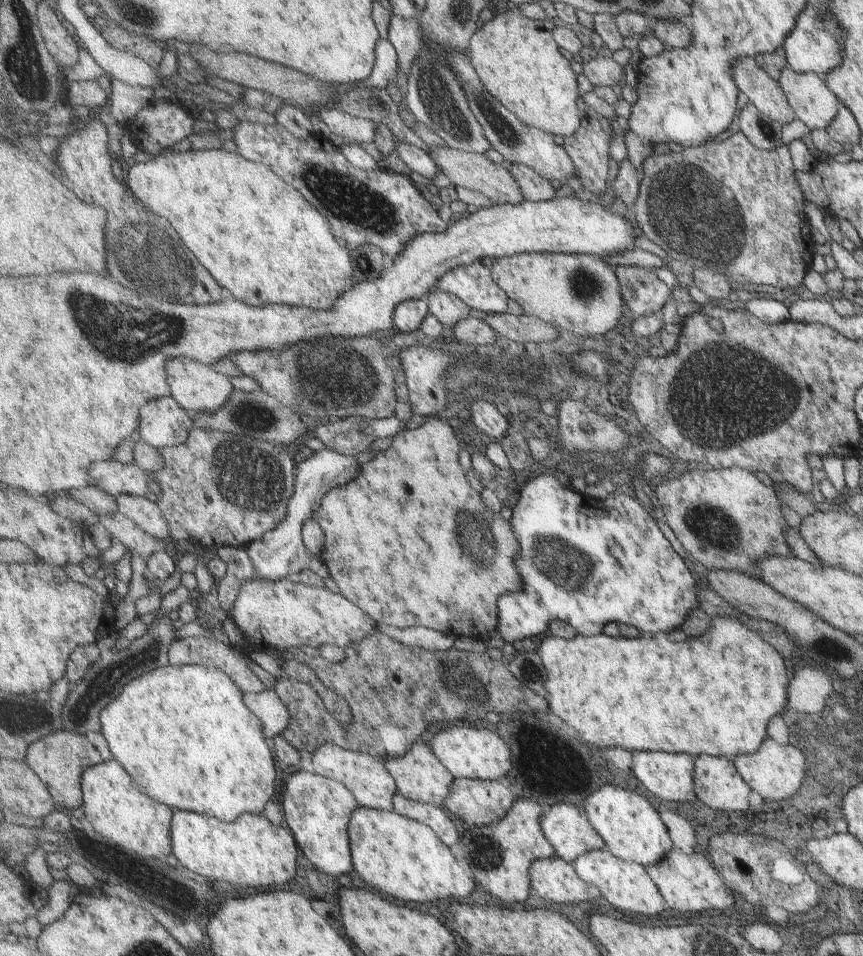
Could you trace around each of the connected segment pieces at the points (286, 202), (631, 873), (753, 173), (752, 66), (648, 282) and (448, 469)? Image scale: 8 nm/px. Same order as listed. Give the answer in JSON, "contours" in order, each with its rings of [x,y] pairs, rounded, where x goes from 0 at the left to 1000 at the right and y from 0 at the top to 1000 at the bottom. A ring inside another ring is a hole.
{"contours":[[[[247,156],[247,157],[221,157],[217,159],[197,159],[195,157],[187,159],[181,164],[175,165],[175,167],[168,169],[168,171],[160,171],[154,174],[149,175],[148,181],[146,183],[143,183],[146,187],[146,192],[149,195],[151,200],[154,201],[155,205],[159,205],[160,209],[166,209],[170,215],[175,215],[180,222],[184,222],[187,226],[194,226],[194,228],[198,228],[198,232],[203,234],[203,238],[207,241],[207,245],[210,245],[210,249],[212,249],[212,253],[226,264],[226,268],[235,274],[235,278],[251,291],[251,295],[256,297],[256,299],[261,301],[265,301],[268,305],[263,305],[263,308],[269,308],[271,312],[275,312],[275,314],[279,314],[283,318],[286,318],[291,321],[298,321],[298,320],[309,320],[309,319],[333,319],[337,321],[356,321],[360,322],[363,324],[384,324],[389,322],[390,314],[395,312],[400,308],[400,305],[407,303],[409,301],[409,276],[407,276],[407,265],[404,265],[404,260],[400,259],[400,257],[395,257],[394,253],[390,253],[390,249],[386,247],[386,243],[384,243],[384,232],[381,232],[380,228],[375,226],[374,223],[370,222],[344,197],[340,197],[337,192],[333,192],[326,184],[322,184],[314,176],[312,176],[311,173],[307,173],[306,171],[301,171],[300,167],[293,167],[286,165],[282,165],[279,161],[277,161],[275,158],[272,159],[263,159],[263,157],[258,156]]],[[[703,887],[673,894],[664,903],[672,917],[677,922],[683,922],[683,925],[688,925],[716,955],[736,954],[745,958],[757,958],[768,952],[768,938],[745,905],[720,900]]],[[[857,137],[847,142],[835,146],[835,149],[827,149],[819,146],[817,151],[810,151],[805,154],[791,154],[787,159],[780,159],[775,156],[775,160],[766,163],[759,162],[750,163],[744,171],[744,178],[740,183],[743,195],[740,203],[736,207],[733,213],[733,222],[736,222],[738,234],[742,237],[742,245],[750,247],[752,252],[762,256],[766,260],[773,262],[773,266],[779,270],[780,276],[789,276],[796,285],[801,282],[808,285],[808,281],[823,281],[826,285],[839,287],[846,296],[873,296],[893,298],[896,301],[903,301],[905,305],[915,305],[920,302],[928,304],[929,292],[932,286],[940,275],[940,268],[944,255],[939,249],[939,236],[934,232],[930,222],[930,211],[928,211],[928,199],[926,190],[919,182],[919,172],[912,159],[912,152],[904,152],[898,157],[881,157],[875,152],[867,147]]],[[[861,59],[849,65],[847,79],[854,92],[863,98],[863,103],[873,112],[888,120],[892,126],[912,130],[920,126],[919,114],[914,113],[908,96],[900,85],[895,84],[873,63],[870,59]]],[[[713,278],[716,297],[731,332],[758,329],[778,314],[773,298],[759,289],[757,281],[738,278]]],[[[514,432],[510,437],[509,435],[497,436],[490,446],[466,450],[459,457],[453,458],[454,463],[448,472],[437,475],[429,480],[428,483],[430,481],[432,483],[430,485],[426,483],[423,486],[425,490],[423,487],[418,488],[417,497],[411,502],[404,502],[403,507],[386,510],[374,521],[372,531],[370,531],[367,537],[367,544],[378,559],[378,572],[374,579],[372,579],[372,585],[380,592],[384,604],[393,613],[400,626],[409,628],[419,639],[423,639],[436,650],[445,651],[461,658],[492,655],[496,658],[506,657],[506,661],[520,662],[520,665],[561,668],[567,665],[567,661],[576,659],[577,628],[579,623],[587,621],[590,618],[604,619],[607,614],[605,604],[598,596],[598,586],[603,585],[605,573],[596,558],[594,548],[592,548],[591,544],[585,544],[578,536],[567,531],[559,523],[559,517],[546,510],[546,506],[543,506],[543,494],[540,494],[537,487],[534,487],[534,483],[532,483],[532,475],[534,475],[535,467],[532,464],[532,460],[530,460],[530,456],[527,456],[527,450],[525,450],[525,446],[521,444],[523,439],[518,438],[519,432]],[[409,573],[418,573],[418,579],[416,579],[418,583],[407,583],[411,579]]]]}

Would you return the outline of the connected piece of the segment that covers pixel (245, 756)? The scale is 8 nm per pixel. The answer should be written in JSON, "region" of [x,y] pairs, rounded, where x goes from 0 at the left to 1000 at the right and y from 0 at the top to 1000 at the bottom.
{"region":[[[200,695],[176,701],[147,715],[143,724],[122,743],[117,745],[116,767],[122,773],[125,783],[136,797],[145,799],[145,805],[161,819],[175,833],[182,833],[189,841],[196,841],[207,847],[226,847],[242,854],[251,855],[254,858],[272,860],[278,854],[293,850],[302,853],[307,847],[307,841],[316,838],[319,822],[321,822],[321,801],[316,785],[312,782],[312,774],[308,769],[306,755],[298,746],[294,746],[285,735],[283,724],[258,700],[251,698],[239,698],[238,696],[203,697]]]}

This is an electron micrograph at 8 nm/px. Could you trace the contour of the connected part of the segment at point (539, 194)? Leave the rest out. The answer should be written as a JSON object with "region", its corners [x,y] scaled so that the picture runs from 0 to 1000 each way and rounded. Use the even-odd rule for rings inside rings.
{"region":[[[587,171],[587,176],[601,190],[610,210],[626,211],[641,209],[645,206],[644,194],[638,192],[634,186],[626,184],[611,172]]]}

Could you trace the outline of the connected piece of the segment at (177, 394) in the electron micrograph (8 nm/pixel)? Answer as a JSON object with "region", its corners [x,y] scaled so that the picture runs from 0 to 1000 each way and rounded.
{"region":[[[205,373],[198,377],[194,385],[194,392],[199,414],[220,434],[224,431],[231,431],[231,427],[233,427],[233,433],[247,433],[247,429],[255,430],[263,423],[263,418],[267,418],[265,414],[272,410],[263,393],[247,387],[244,382],[238,382],[222,376]]]}

